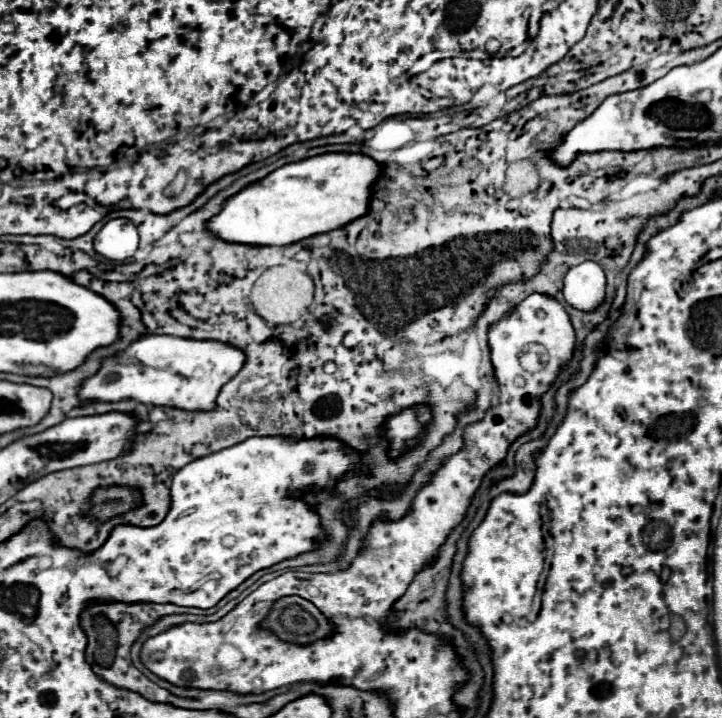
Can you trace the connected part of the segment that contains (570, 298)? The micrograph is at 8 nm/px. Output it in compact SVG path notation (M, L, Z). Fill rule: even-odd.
M581 262L563 278L565 300L583 312L593 312L605 298L605 274L597 262Z

